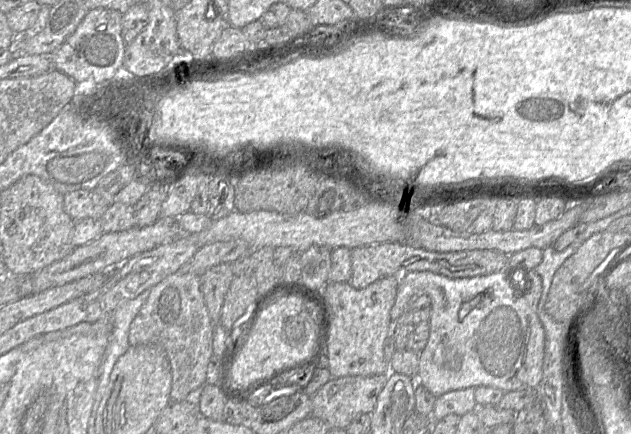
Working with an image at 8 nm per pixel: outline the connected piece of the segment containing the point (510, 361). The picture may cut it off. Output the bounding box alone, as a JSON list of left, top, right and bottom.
[391,270,545,397]

